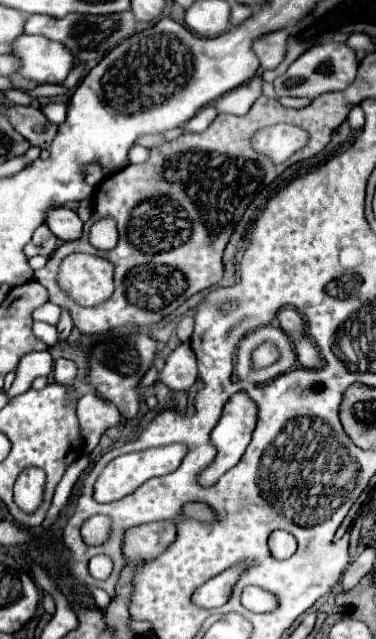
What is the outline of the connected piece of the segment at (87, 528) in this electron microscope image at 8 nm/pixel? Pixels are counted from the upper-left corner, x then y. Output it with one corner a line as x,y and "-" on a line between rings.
89,518
81,526
81,536
85,544
91,544
91,546
103,544
109,536
109,528
111,528
109,518

